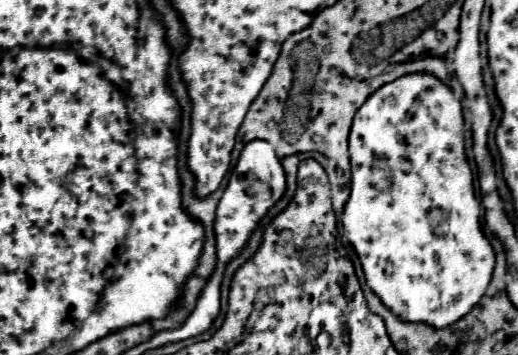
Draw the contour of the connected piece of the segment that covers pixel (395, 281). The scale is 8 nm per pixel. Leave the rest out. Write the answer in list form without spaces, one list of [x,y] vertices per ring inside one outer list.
[[[409,73],[409,75],[403,75],[403,77],[395,79],[395,81],[379,87],[361,105],[361,109],[355,113],[348,137],[351,187],[349,201],[345,203],[343,215],[341,216],[342,229],[340,228],[339,230],[337,226],[337,230],[342,245],[345,247],[346,255],[353,263],[358,281],[361,275],[363,275],[367,285],[373,289],[373,293],[399,319],[403,319],[403,321],[423,321],[423,323],[433,325],[437,329],[451,325],[453,321],[461,319],[469,309],[473,309],[477,305],[477,301],[487,291],[487,285],[489,285],[491,275],[493,275],[493,265],[495,265],[493,247],[489,245],[489,241],[487,241],[487,237],[485,237],[485,233],[481,229],[481,221],[479,221],[481,203],[475,197],[473,171],[471,171],[471,165],[469,165],[469,161],[465,157],[463,125],[465,125],[465,117],[463,117],[461,101],[459,101],[459,97],[443,81],[439,81],[437,77],[433,77],[429,73]]]

